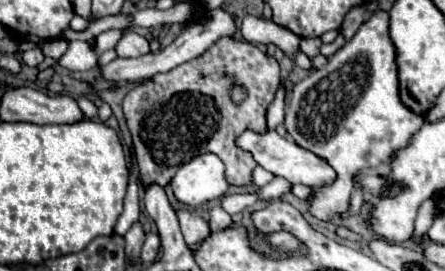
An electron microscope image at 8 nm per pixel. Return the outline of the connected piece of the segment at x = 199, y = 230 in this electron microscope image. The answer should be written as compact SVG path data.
M177 211L177 219L181 225L181 233L185 237L187 247L195 255L193 249L199 249L199 245L209 237L209 225L197 215L191 215L189 211Z

